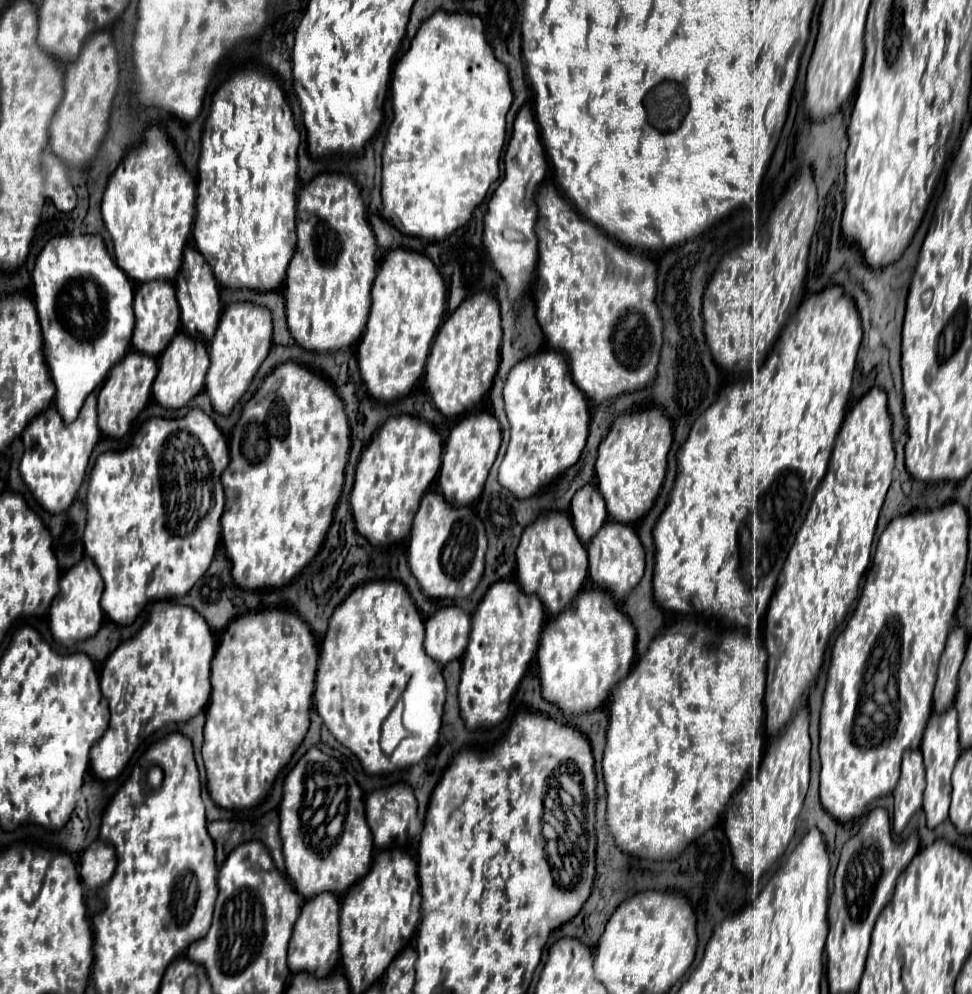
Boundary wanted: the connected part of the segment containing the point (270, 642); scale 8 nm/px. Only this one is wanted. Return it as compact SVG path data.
M270 607L234 617L222 631L212 659L212 695L206 709L202 757L208 777L208 791L222 809L250 809L268 793L280 769L290 761L294 749L308 731L308 711L312 705L314 677L319 650L317 641L298 613Z

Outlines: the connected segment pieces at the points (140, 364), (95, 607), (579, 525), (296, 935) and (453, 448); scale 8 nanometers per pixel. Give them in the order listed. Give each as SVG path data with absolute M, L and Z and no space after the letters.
M130 351L120 363L116 363L110 369L106 381L98 391L98 425L104 433L108 433L110 437L124 437L128 433L128 427L132 427L132 421L148 403L156 371L158 371L156 359L140 351Z
M84 557L78 565L74 565L62 575L60 591L50 605L50 629L56 641L70 647L76 641L92 637L100 629L100 623L104 619L104 613L100 609L102 589L104 589L104 581L100 577L96 563L90 557Z
M584 485L576 491L570 513L582 543L588 543L588 539L592 539L592 535L596 535L596 531L602 527L604 519L608 519L604 497L596 485Z
M332 893L316 895L302 905L288 949L288 967L292 973L308 971L312 975L328 975L328 971L334 971L338 967L340 959L338 915L340 915L340 901Z
M476 411L464 415L450 431L442 467L438 473L438 487L440 493L452 503L452 505L468 505L474 499L480 497L480 491L484 489L484 481L488 477L488 471L498 455L500 449L500 423L490 411Z

